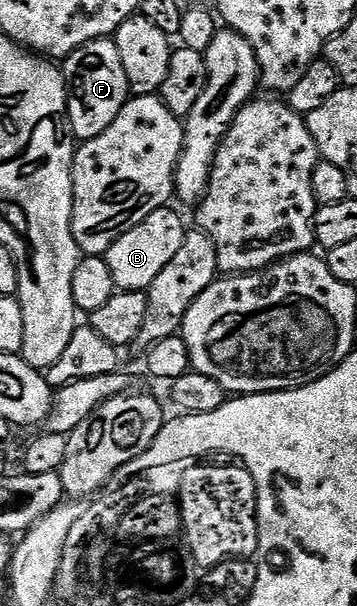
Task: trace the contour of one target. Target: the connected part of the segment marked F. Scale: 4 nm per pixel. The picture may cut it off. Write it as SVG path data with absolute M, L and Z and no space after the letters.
M111 37L95 38L63 59L64 83L68 89L68 123L72 126L72 132L77 139L87 140L94 136L102 136L110 124L114 124L114 116L122 112L122 108L128 102L130 91L126 80L126 70L122 68L122 56L118 56L118 48Z

